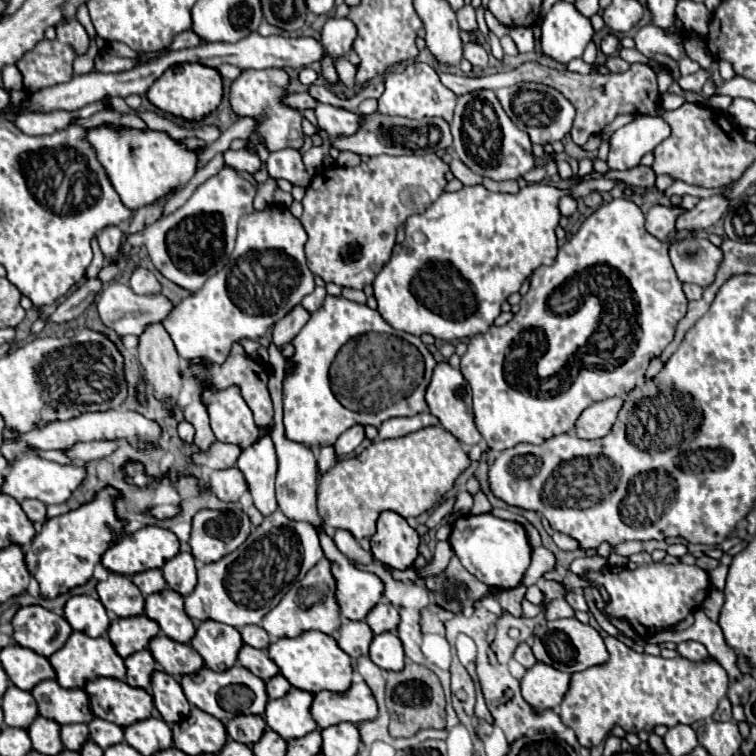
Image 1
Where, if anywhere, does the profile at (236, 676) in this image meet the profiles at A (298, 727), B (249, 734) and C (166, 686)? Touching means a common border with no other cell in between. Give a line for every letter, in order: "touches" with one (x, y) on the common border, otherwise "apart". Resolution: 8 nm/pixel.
A: touches (265, 707)
B: touches (243, 714)
C: touches (183, 692)

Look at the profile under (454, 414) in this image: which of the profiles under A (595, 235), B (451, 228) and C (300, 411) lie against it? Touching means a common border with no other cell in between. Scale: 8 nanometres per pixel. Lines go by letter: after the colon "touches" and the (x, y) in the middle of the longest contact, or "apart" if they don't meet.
A: touches (471, 404)
B: apart
C: touches (427, 387)

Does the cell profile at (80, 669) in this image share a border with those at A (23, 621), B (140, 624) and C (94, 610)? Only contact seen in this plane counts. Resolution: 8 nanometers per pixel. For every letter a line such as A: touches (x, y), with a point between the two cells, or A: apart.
A: touches (62, 646)
B: touches (113, 647)
C: touches (88, 634)

